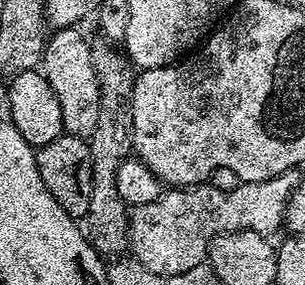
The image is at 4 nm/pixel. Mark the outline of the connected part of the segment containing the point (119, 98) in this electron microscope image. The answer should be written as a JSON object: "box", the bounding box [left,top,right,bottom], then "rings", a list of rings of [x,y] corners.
{"box":[83,40,135,256],"rings":[[[104,40],[92,43],[95,76],[99,80],[99,120],[95,124],[95,132],[88,136],[91,152],[91,204],[83,219],[83,229],[90,244],[102,256],[121,256],[129,250],[129,214],[125,201],[119,196],[119,188],[115,184],[115,176],[119,172],[119,164],[130,157],[133,149],[133,80],[135,67],[128,57],[116,45]]]}

